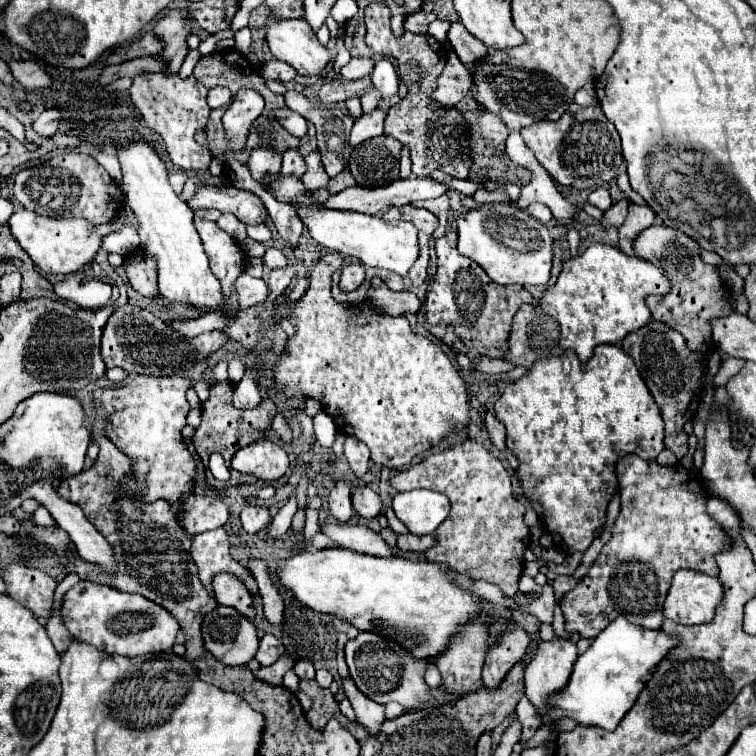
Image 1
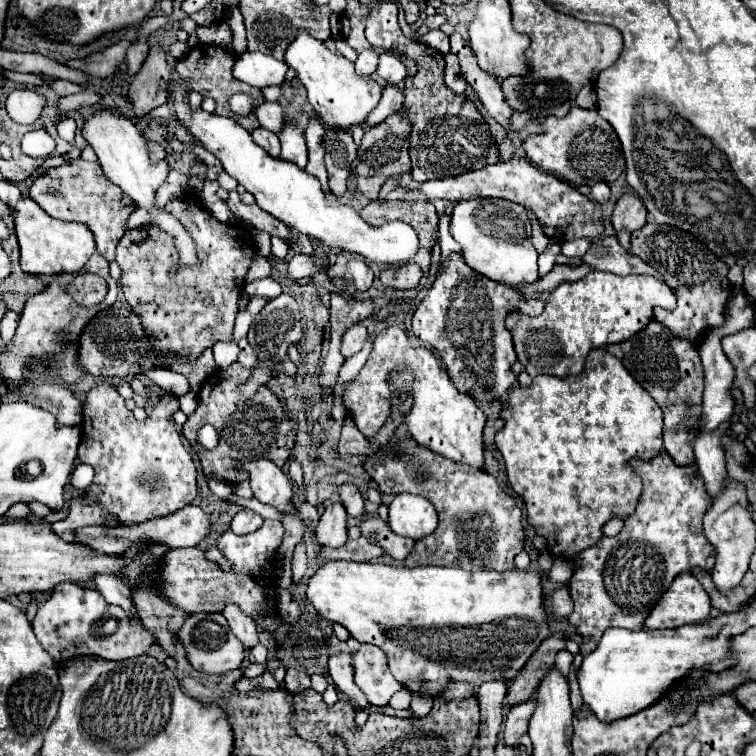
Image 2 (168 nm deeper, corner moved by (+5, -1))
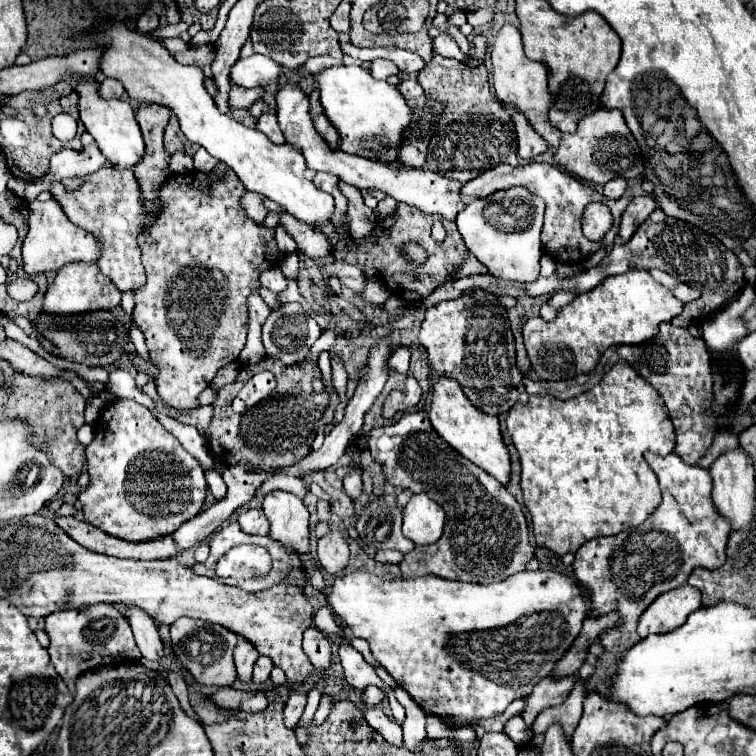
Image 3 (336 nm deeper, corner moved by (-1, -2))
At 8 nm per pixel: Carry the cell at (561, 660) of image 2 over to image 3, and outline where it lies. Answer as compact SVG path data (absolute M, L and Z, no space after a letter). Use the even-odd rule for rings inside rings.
M580 681L576 685L576 689L568 695L568 699L562 703L562 705L556 705L556 707L548 707L546 711L542 711L542 715L536 717L534 725L532 725L532 731L534 733L546 733L546 729L554 723L562 725L564 729L564 735L566 739L570 741L578 721L580 721L580 715L582 715L582 701L584 701L584 683Z

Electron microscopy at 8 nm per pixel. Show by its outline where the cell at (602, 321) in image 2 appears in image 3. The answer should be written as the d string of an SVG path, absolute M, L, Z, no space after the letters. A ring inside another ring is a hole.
M634 269L630 273L604 279L596 289L592 289L588 293L580 293L570 305L562 307L558 317L550 323L540 317L528 319L524 323L522 335L524 335L524 345L528 351L530 363L532 363L534 371L540 375L540 379L560 381L560 379L574 379L580 373L590 373L598 365L602 353L608 347L640 345L644 341L654 339L654 335L658 335L658 325L670 323L680 313L682 313L682 303L666 287L656 283L648 271Z

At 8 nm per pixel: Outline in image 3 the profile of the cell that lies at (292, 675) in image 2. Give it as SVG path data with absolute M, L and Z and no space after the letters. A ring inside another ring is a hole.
M290 691L290 697L284 705L284 725L294 729L302 711L304 711L304 705L306 705L306 693L300 693L300 691Z

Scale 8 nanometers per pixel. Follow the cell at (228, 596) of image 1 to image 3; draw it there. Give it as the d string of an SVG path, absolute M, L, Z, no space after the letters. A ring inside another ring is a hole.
M238 639L238 645L234 649L234 663L236 663L238 679L242 683L248 683L252 679L252 667L256 659L258 659L258 651L254 651L254 647L250 647L250 643L246 643L244 639Z

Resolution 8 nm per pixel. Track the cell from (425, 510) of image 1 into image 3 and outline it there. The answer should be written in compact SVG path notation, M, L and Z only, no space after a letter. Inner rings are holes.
M426 493L414 495L404 507L404 537L414 545L436 543L444 529L444 509Z

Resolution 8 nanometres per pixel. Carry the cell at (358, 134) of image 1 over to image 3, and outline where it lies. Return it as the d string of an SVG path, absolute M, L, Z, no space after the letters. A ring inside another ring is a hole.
M404 77L404 79L400 81L398 89L400 89L400 93L402 93L406 99L410 99L410 97L420 97L420 95L424 93L416 77Z

